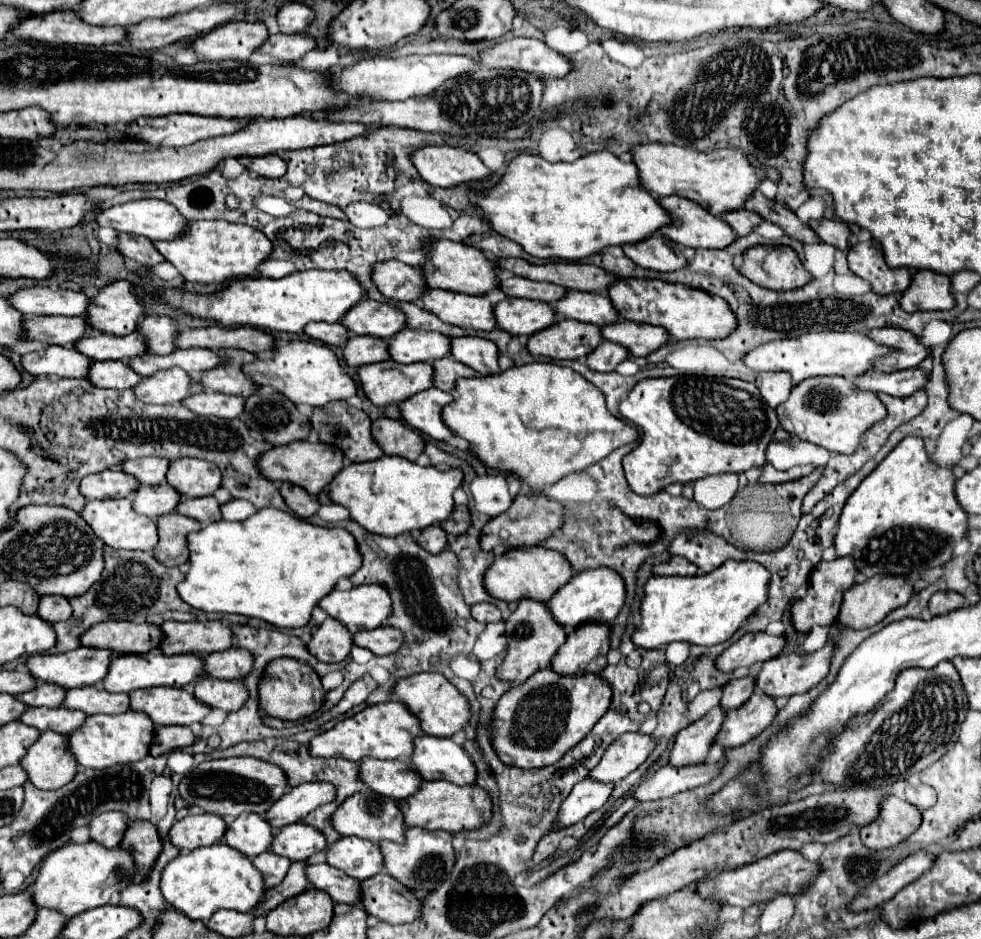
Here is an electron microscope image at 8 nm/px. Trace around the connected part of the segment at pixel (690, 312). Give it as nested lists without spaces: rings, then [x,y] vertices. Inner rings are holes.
[[[618,279],[618,283],[608,289],[608,295],[624,319],[666,327],[666,331],[670,331],[670,335],[678,341],[724,339],[726,335],[736,331],[738,323],[738,317],[724,299],[686,285],[674,285],[656,279]]]

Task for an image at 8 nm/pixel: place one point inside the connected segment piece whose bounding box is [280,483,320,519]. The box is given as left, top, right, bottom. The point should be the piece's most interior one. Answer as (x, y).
(304, 505)

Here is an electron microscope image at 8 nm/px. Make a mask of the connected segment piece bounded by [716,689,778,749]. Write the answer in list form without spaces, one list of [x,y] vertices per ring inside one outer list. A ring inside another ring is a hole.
[[[756,689],[742,707],[728,711],[724,725],[716,735],[716,743],[724,745],[726,749],[748,743],[750,739],[760,735],[774,721],[776,715],[776,701],[770,695],[764,695],[764,691]]]

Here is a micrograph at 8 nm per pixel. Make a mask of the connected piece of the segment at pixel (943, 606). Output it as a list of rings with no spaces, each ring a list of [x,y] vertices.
[[[936,591],[930,599],[930,611],[932,615],[942,615],[948,611],[954,611],[964,605],[964,599],[956,591]]]

